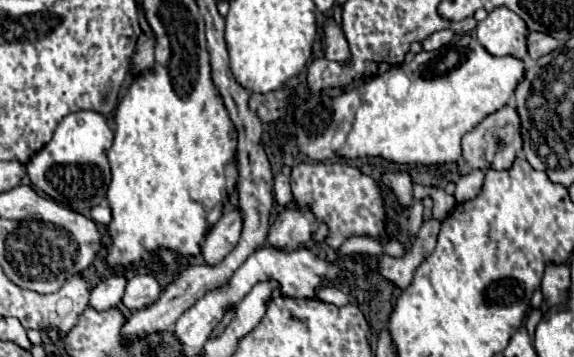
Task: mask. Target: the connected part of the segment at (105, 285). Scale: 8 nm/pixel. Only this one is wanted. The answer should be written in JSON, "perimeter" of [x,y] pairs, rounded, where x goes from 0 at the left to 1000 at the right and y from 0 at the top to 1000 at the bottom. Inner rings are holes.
{"perimeter":[[[192,773],[181,790],[174,790],[160,824],[157,824],[157,857],[164,868],[188,868],[209,852],[213,824],[216,824],[216,801],[220,801],[220,779],[216,773]]]}

